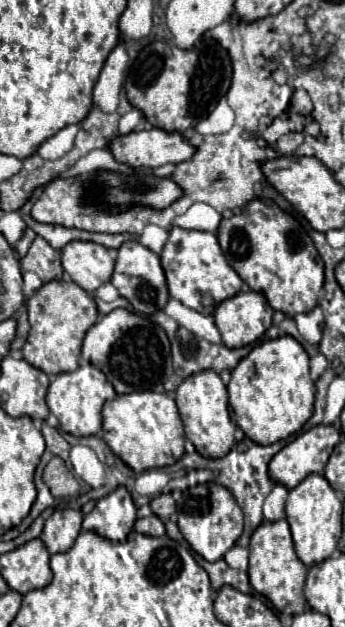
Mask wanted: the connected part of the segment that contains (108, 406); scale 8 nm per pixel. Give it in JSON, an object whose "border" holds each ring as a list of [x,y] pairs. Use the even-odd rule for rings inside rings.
{"border":[[[132,392],[120,394],[104,404],[102,410],[102,438],[104,442],[118,454],[136,474],[148,468],[172,466],[184,454],[184,428],[178,416],[178,408],[174,398],[166,392]]]}

